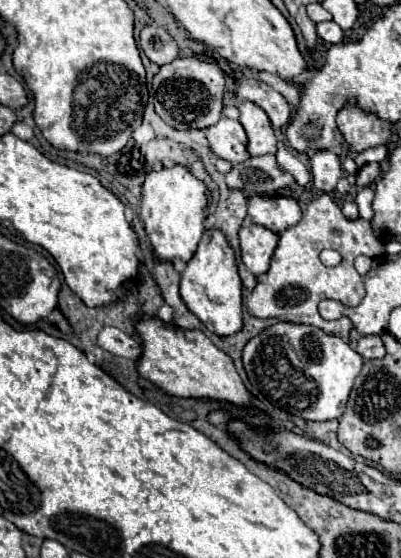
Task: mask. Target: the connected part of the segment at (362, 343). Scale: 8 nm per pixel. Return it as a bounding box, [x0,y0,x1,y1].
[356,335,384,359]

